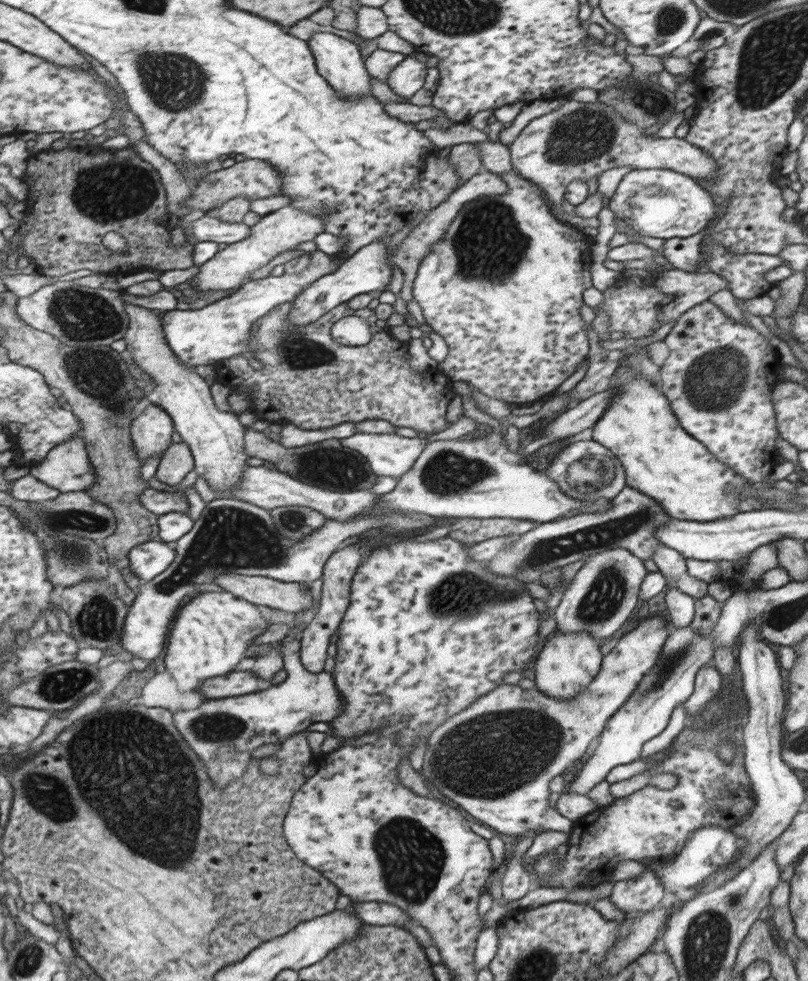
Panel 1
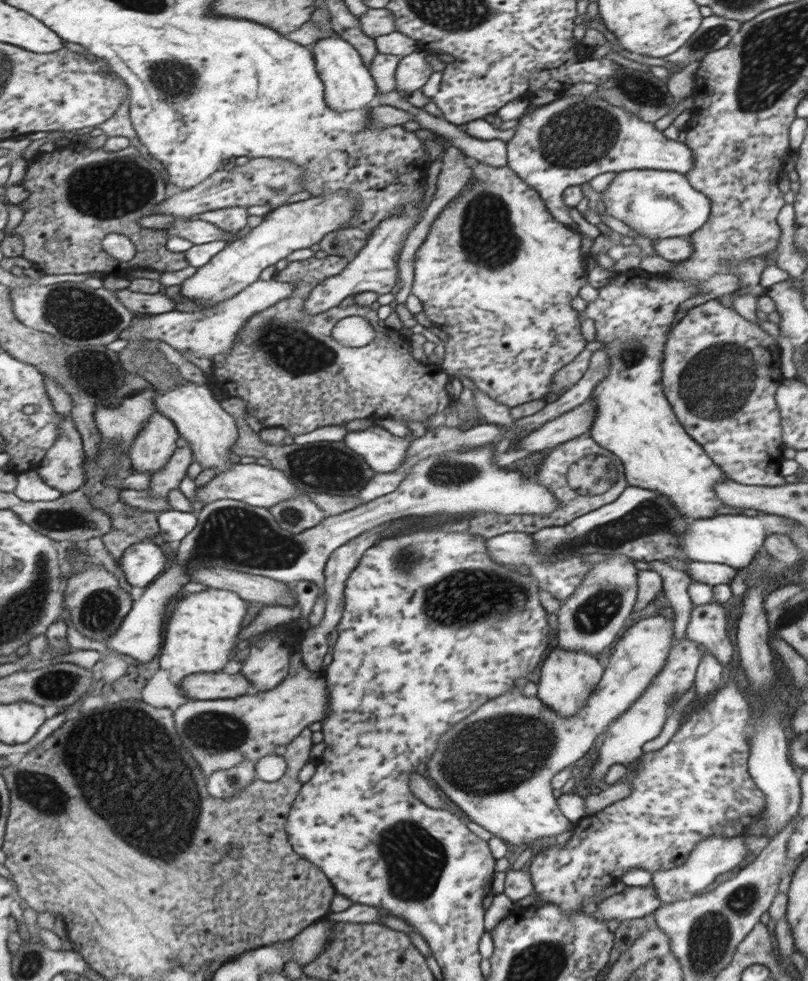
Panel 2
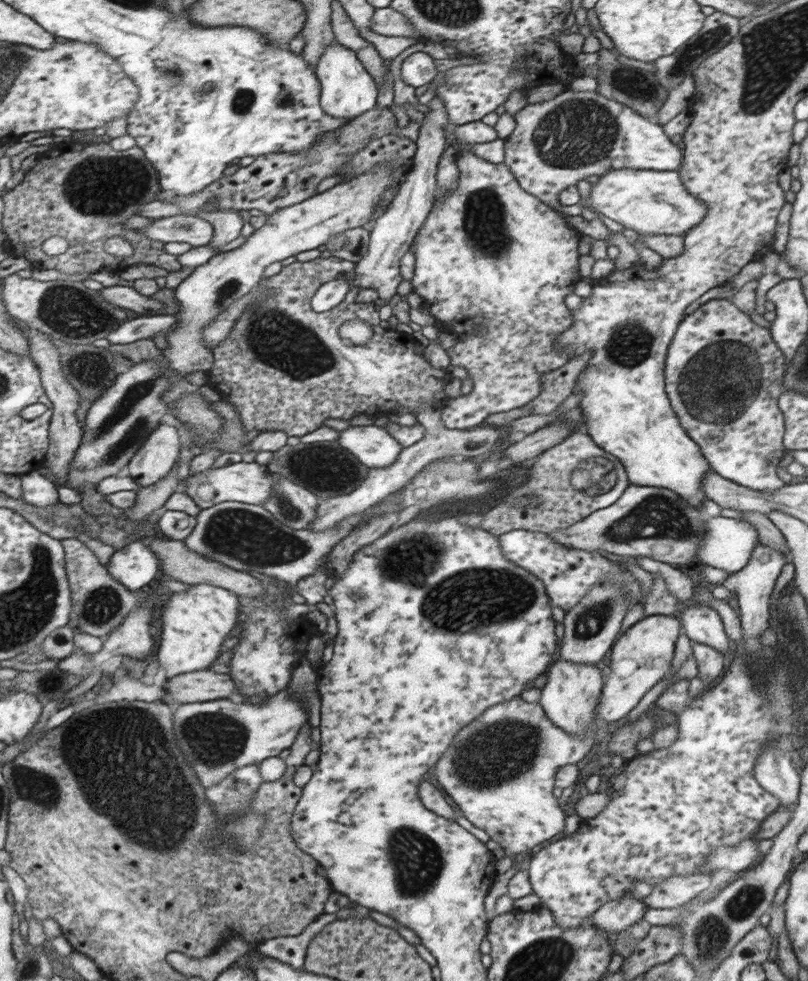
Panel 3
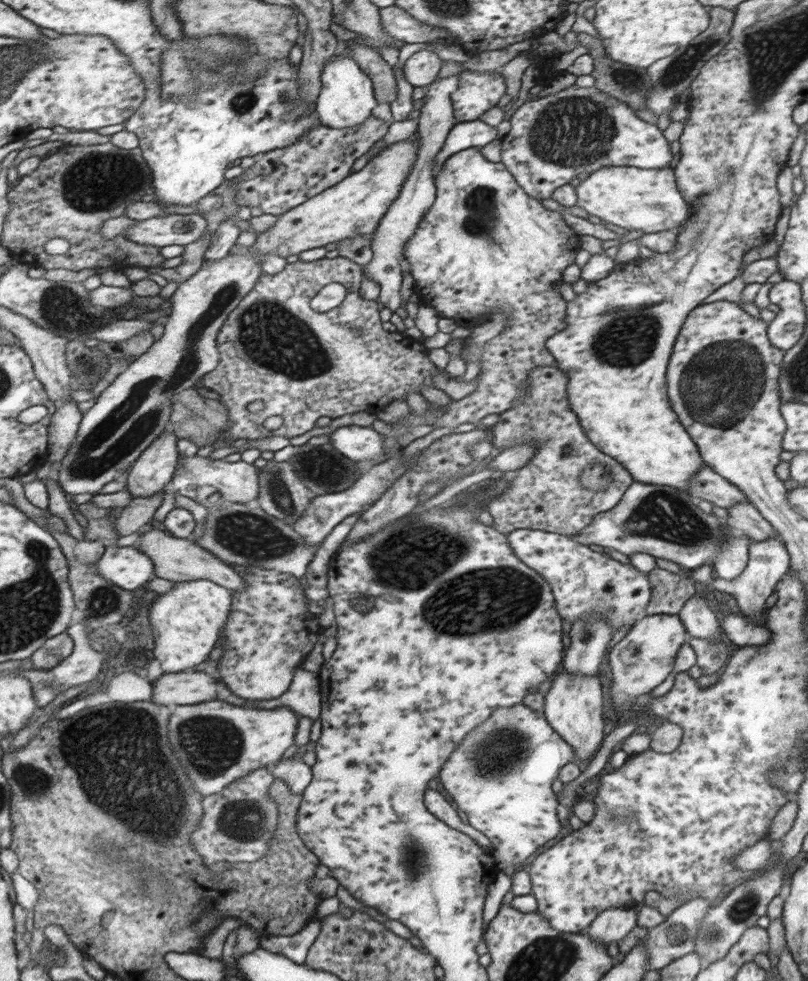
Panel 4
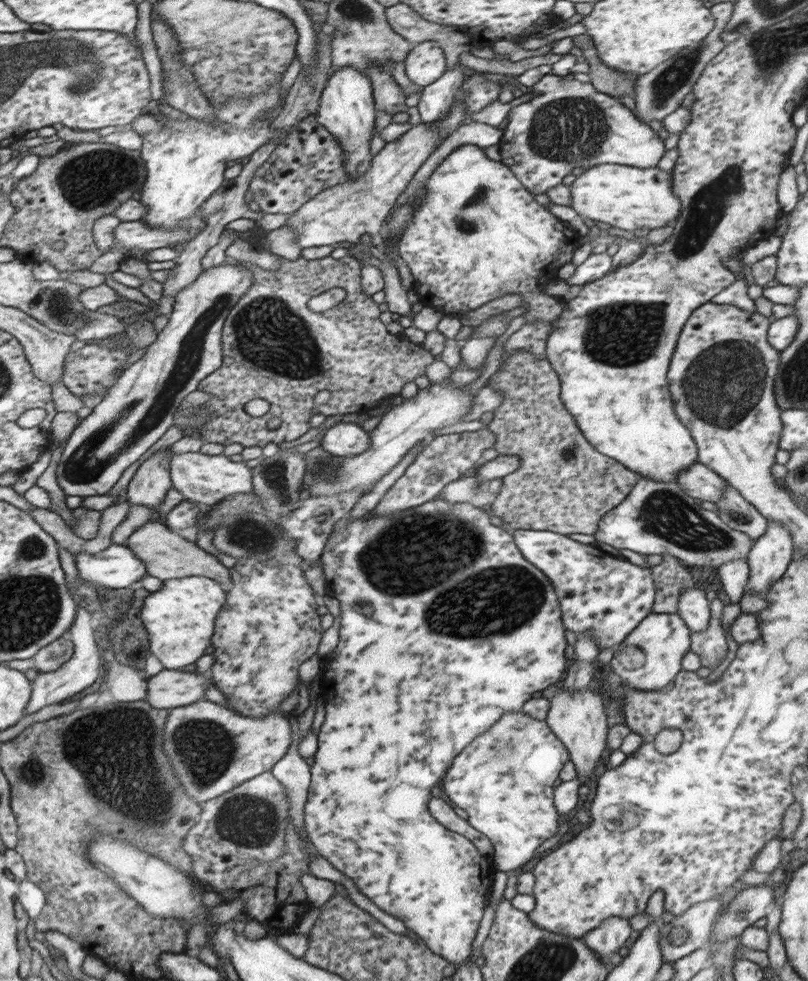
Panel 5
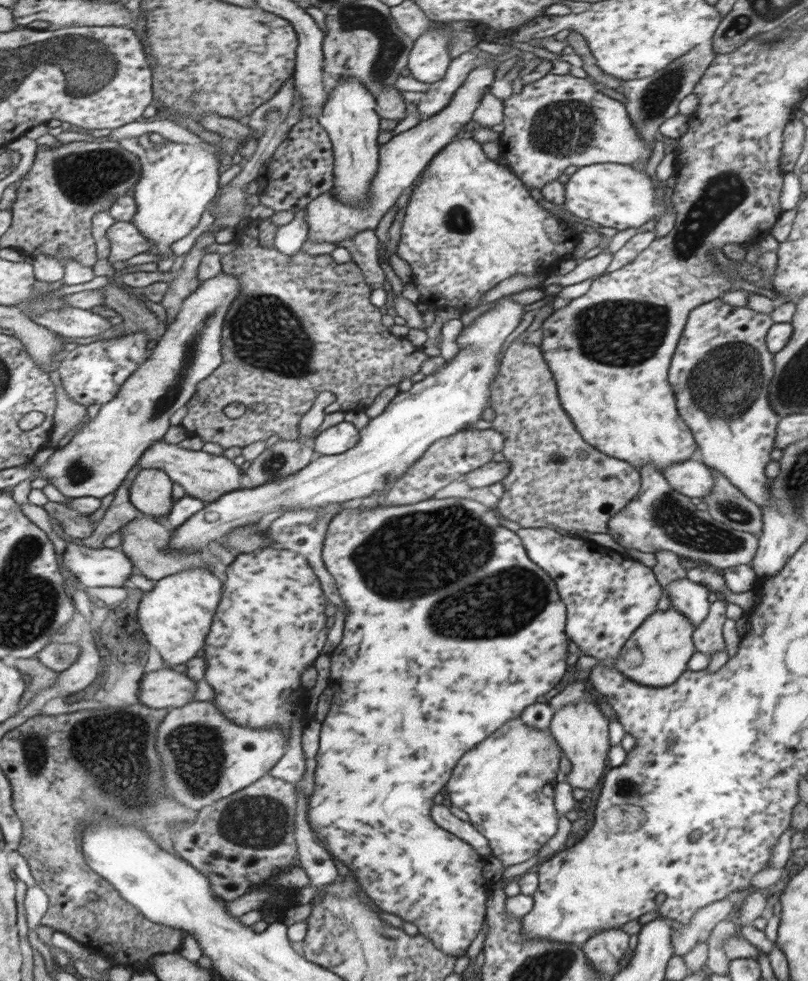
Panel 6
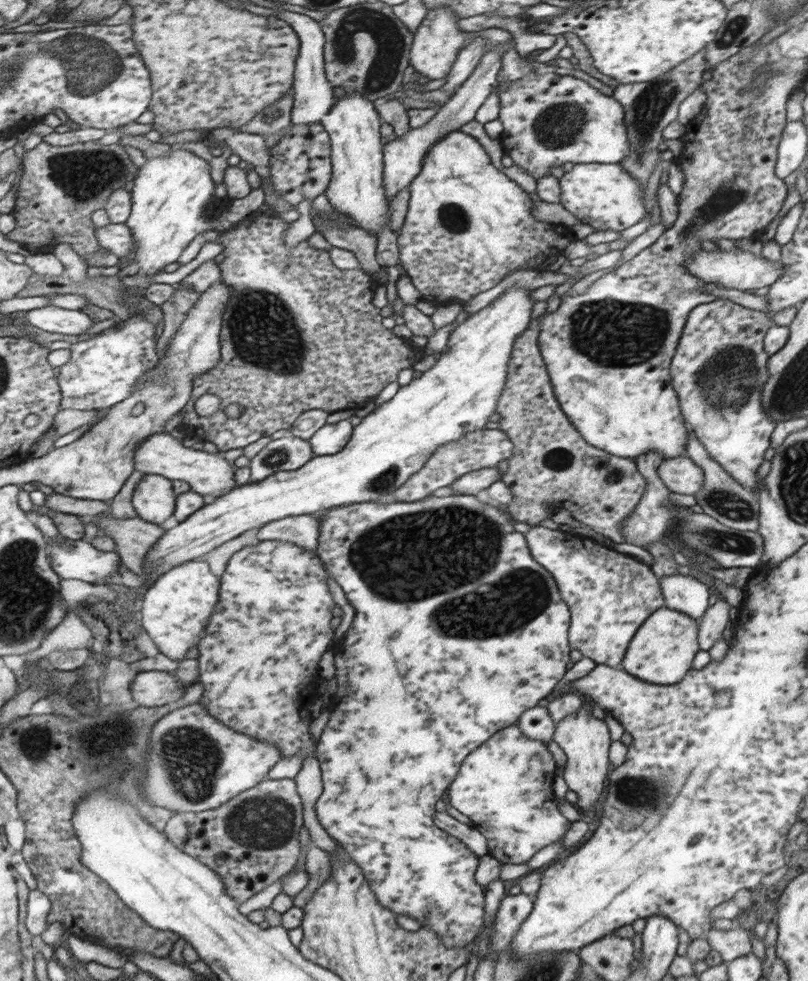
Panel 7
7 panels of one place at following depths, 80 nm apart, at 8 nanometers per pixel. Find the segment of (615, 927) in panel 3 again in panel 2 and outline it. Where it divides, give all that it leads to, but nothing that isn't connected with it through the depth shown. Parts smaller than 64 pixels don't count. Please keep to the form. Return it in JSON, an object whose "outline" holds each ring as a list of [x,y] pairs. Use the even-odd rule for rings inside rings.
{"outline":[[[653,883],[648,887],[626,887],[622,893],[606,897],[593,911],[598,920],[632,920],[649,918],[661,905]]]}

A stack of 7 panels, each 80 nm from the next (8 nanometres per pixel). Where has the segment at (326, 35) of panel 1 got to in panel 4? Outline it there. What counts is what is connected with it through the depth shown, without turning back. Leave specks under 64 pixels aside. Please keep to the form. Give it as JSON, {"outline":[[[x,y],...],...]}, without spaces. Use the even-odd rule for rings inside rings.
{"outline":[[[335,55],[325,64],[321,73],[322,88],[315,108],[322,125],[330,128],[348,128],[358,126],[373,114],[378,105],[375,99],[373,82],[362,72],[352,56]]]}

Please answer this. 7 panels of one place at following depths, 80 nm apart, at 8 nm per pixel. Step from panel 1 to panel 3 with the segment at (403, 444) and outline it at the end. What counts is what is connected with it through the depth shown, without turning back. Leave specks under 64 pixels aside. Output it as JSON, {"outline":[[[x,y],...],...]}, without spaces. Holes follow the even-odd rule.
{"outline":[[[376,425],[349,427],[339,432],[337,441],[370,469],[394,464],[403,449],[386,429]]]}

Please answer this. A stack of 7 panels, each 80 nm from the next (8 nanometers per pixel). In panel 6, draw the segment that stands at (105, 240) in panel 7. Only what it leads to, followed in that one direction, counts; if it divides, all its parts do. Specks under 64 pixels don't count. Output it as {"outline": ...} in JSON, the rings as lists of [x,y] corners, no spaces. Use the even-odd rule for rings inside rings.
{"outline":[[[116,222],[106,232],[106,239],[110,239],[111,252],[108,256],[110,264],[127,261],[138,254],[148,252],[154,246],[130,222]]]}

